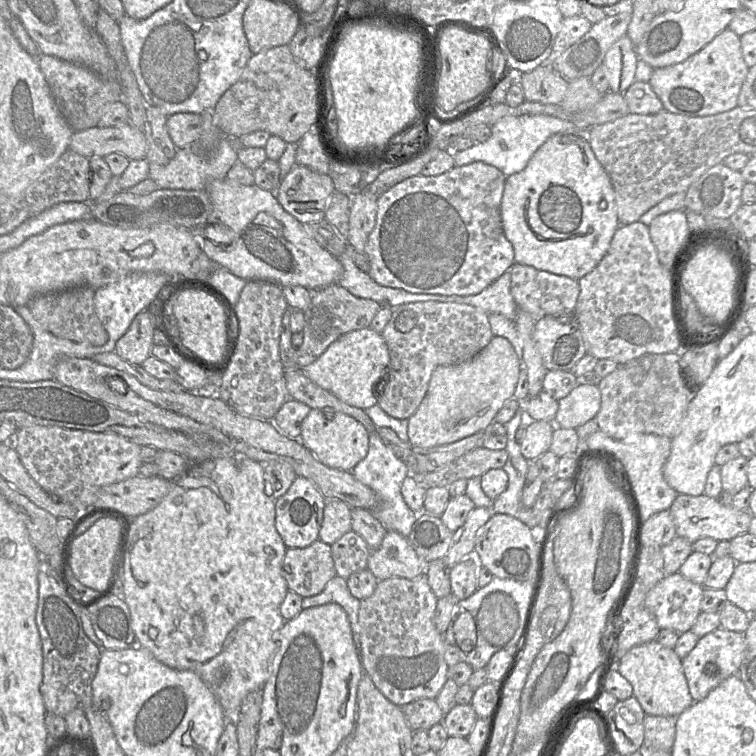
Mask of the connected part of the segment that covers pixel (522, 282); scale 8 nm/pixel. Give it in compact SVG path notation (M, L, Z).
M514 263L507 271L511 273L510 290L518 309L529 313L535 321L547 315L565 315L575 311L580 293L578 280L519 263Z

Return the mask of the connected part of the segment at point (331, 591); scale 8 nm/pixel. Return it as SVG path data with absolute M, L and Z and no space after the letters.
M335 575L325 586L324 590L311 597L302 598L301 608L321 606L328 603L339 604L347 613L351 626L352 636L355 648L360 655L360 627L358 622L358 613L360 600L353 597L347 588L346 580Z

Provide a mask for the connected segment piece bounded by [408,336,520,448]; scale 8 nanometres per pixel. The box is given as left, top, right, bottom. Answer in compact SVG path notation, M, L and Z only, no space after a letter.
M493 336L489 344L468 361L436 367L424 399L408 418L409 442L431 448L483 431L494 421L504 403L513 397L519 374L519 358L512 344L501 336Z

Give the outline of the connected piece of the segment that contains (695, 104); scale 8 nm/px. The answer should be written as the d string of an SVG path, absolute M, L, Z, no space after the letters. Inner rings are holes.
M726 28L685 61L654 69L649 83L667 111L691 117L710 116L738 106L738 96L748 70L740 37Z

